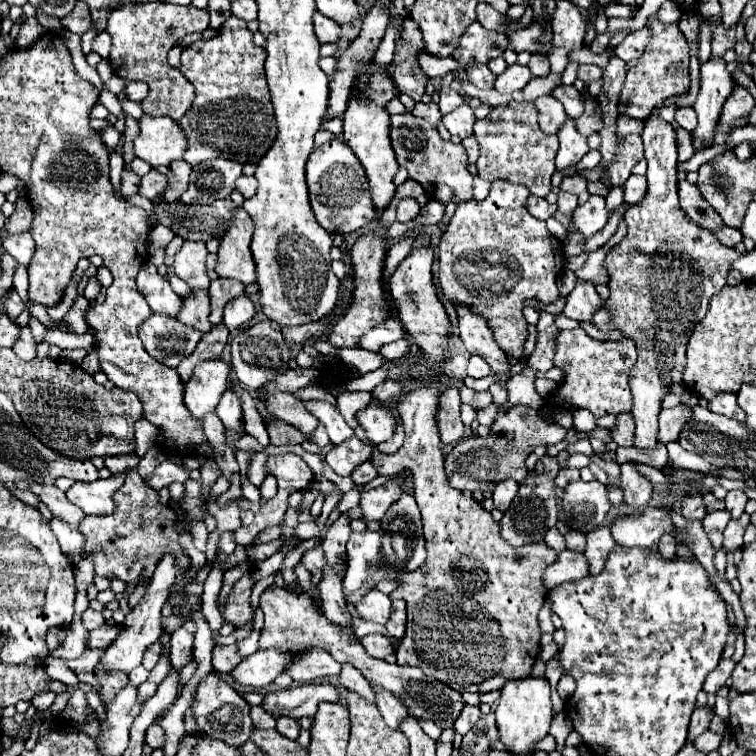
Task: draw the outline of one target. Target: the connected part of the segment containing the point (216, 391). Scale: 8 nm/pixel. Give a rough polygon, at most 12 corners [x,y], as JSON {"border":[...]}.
{"border":[[200,362],[184,384],[184,404],[196,420],[214,412],[228,388],[230,366]]}

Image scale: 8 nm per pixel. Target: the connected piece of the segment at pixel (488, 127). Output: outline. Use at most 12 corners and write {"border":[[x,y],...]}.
{"border":[[532,102],[476,120],[478,176],[550,192],[558,138]]}

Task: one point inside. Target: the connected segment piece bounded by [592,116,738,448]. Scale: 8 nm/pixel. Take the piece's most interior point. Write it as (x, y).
(661, 277)

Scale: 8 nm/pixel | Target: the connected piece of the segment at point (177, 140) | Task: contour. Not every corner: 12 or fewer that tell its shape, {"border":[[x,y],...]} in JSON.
{"border":[[144,114],[134,156],[168,166],[186,152],[176,120]]}

